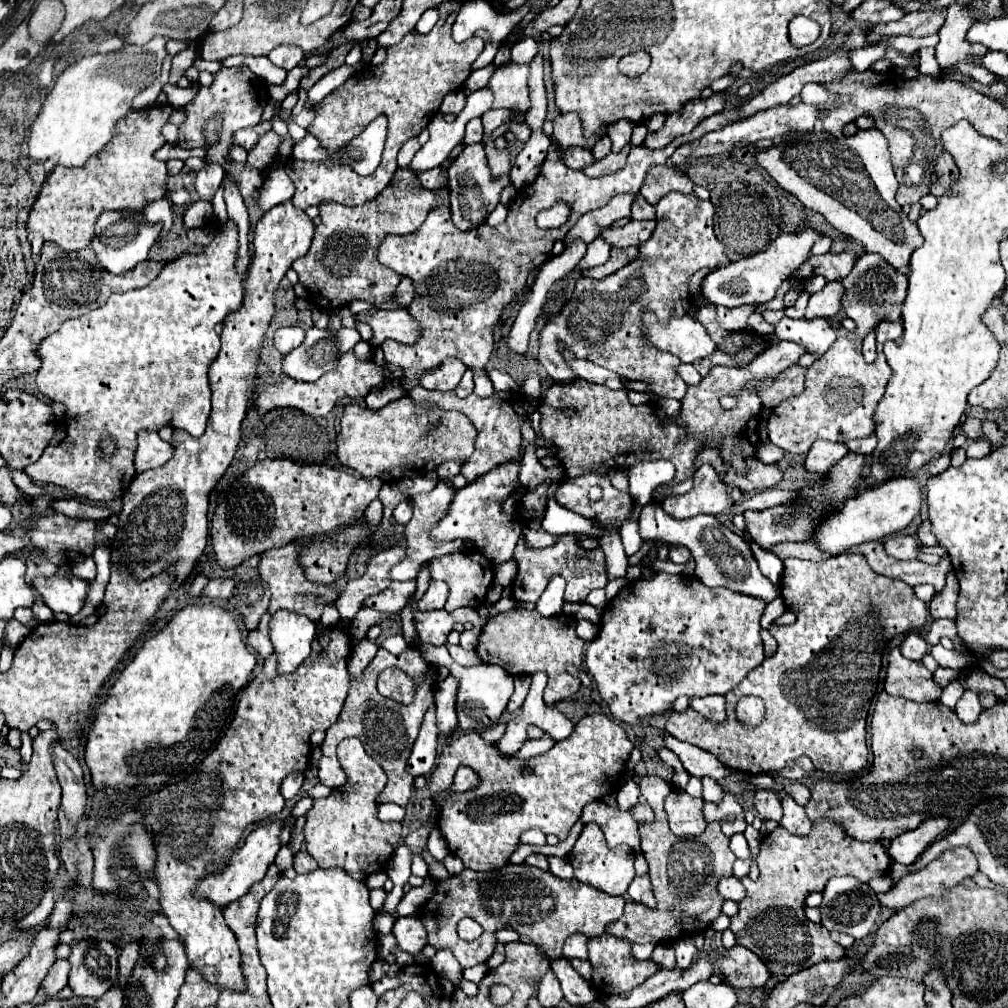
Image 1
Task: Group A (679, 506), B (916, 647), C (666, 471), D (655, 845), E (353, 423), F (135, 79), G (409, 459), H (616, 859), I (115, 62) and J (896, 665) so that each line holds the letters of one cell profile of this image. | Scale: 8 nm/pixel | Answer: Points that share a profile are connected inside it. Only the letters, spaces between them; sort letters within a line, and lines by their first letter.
A
B
C
D
E G
F I
H
J

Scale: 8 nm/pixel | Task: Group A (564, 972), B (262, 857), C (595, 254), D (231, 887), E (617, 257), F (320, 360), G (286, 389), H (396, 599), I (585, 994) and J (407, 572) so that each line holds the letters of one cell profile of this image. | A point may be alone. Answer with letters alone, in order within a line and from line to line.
A I
B D
C
E
F
G
H
J

